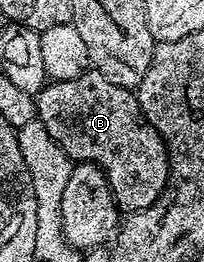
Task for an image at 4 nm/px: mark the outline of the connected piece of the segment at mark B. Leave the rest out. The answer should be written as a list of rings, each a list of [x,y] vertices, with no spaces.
[[[94,68],[76,79],[48,81],[37,95],[37,121],[76,163],[94,162],[103,170],[120,211],[149,208],[167,183],[169,160],[158,132],[147,123],[139,99],[126,86],[118,86]]]

